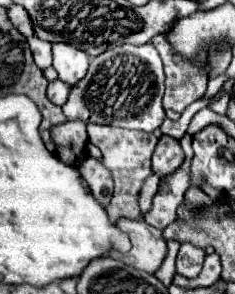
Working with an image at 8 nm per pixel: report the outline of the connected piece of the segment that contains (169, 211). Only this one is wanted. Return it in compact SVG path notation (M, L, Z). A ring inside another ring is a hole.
M186 156L186 162L174 174L161 178L164 188L156 194L152 210L144 216L154 228L164 230L176 220L176 208L182 204L184 192L190 188L190 162L192 156Z

